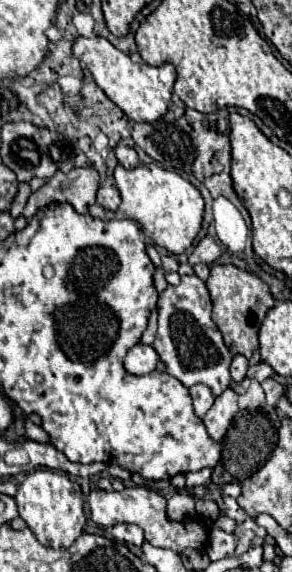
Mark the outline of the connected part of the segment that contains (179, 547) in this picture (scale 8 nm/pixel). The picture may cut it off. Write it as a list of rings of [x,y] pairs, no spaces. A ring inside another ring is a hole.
[[[133,486],[125,488],[121,492],[103,492],[103,490],[93,490],[89,494],[89,506],[91,506],[91,520],[99,526],[115,526],[115,524],[137,524],[145,532],[145,540],[153,546],[159,548],[169,548],[177,554],[183,554],[187,548],[201,550],[207,544],[209,538],[209,528],[197,520],[169,520],[167,518],[167,502],[161,498],[157,492],[143,488],[143,486]]]

